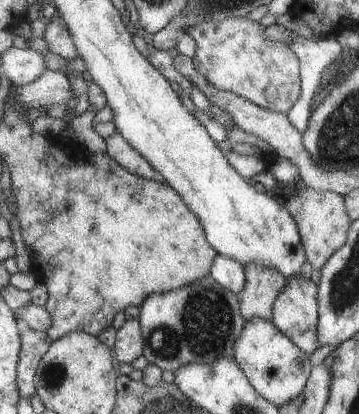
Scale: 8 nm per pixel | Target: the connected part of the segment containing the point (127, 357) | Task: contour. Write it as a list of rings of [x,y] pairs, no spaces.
[[[127,317],[116,331],[114,351],[117,352],[119,364],[131,364],[144,354],[143,326],[140,318]]]

